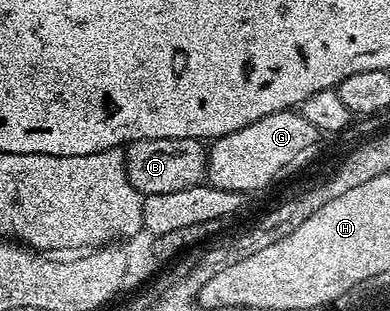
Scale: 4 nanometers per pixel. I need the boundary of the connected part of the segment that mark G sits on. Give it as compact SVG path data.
M295 109L265 115L265 119L257 119L257 123L249 123L249 127L243 127L241 131L210 142L207 181L219 189L244 195L267 189L274 181L283 181L313 164L319 153L319 138L319 129Z

